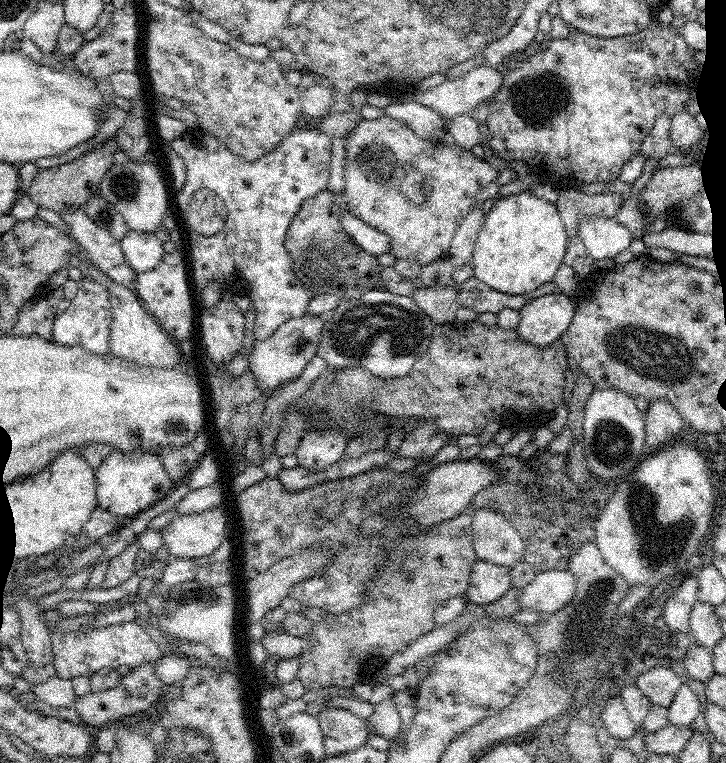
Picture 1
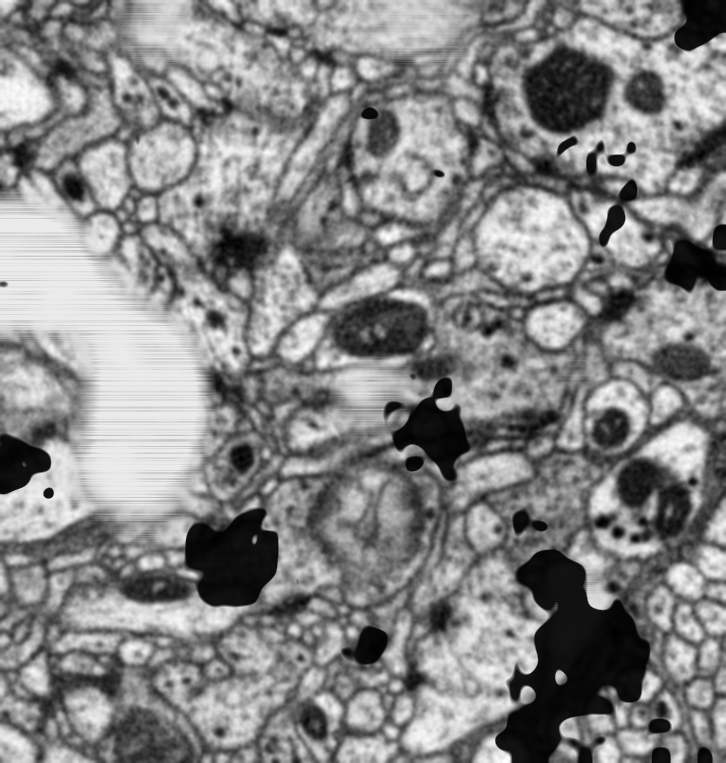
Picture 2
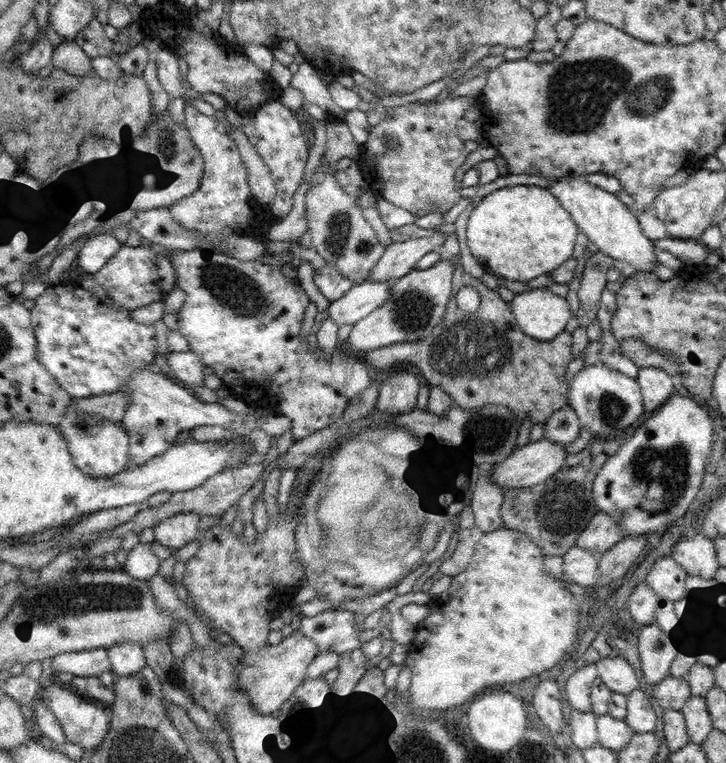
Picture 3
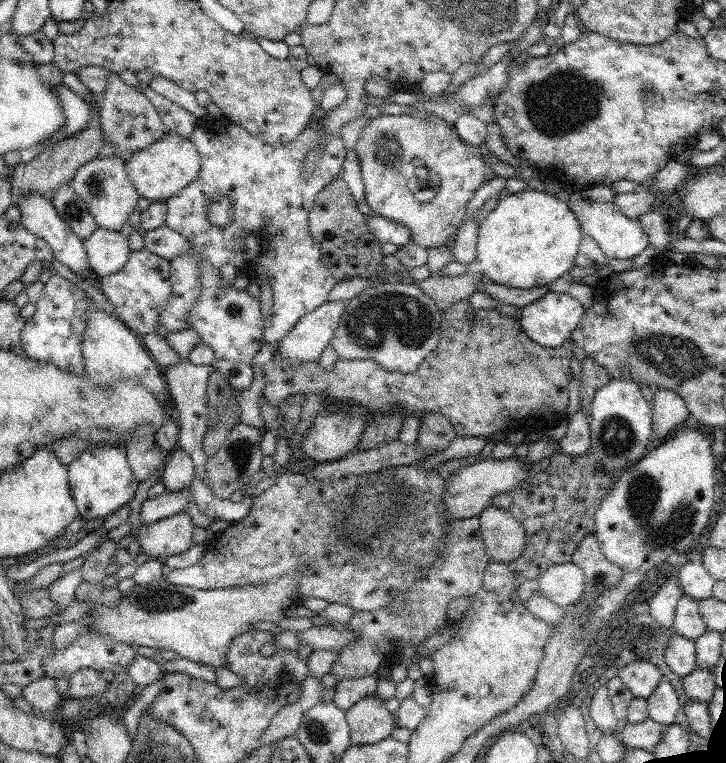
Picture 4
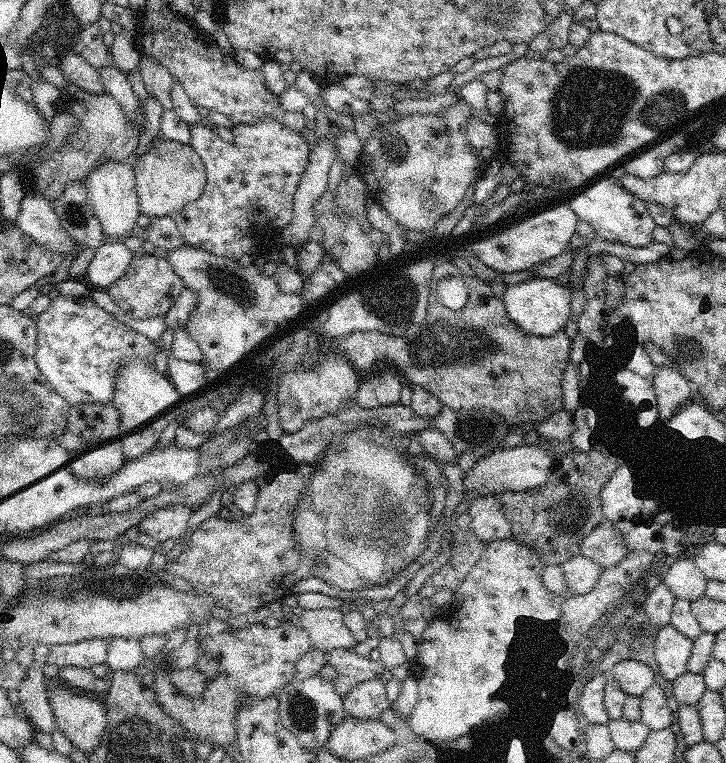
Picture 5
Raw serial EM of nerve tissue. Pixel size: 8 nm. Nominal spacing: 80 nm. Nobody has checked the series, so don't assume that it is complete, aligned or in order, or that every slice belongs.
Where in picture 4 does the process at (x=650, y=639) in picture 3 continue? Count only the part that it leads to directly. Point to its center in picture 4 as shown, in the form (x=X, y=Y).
(x=679, y=656)

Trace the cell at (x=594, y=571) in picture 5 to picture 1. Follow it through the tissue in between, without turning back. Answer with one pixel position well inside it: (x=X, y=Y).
(x=551, y=590)

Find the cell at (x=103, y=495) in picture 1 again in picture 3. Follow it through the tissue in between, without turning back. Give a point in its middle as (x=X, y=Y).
(x=100, y=446)

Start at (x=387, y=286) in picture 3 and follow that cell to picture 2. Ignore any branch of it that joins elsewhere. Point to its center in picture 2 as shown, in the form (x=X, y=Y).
(x=298, y=342)

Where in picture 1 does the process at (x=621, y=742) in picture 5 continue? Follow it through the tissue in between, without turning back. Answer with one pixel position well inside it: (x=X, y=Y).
(x=669, y=740)

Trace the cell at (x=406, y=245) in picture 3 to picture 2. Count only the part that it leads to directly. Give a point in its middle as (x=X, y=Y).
(x=365, y=284)

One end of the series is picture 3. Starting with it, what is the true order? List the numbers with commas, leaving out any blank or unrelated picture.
3, 5, 2, 4, 1

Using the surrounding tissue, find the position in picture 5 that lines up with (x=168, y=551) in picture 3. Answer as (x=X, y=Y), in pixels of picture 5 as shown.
(x=159, y=543)

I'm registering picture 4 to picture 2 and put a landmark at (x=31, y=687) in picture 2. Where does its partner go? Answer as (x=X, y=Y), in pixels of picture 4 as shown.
(x=44, y=708)

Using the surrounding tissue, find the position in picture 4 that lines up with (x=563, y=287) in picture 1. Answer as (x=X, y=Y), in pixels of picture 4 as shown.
(x=574, y=285)

